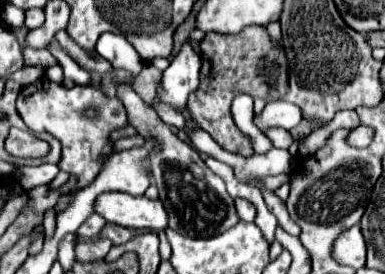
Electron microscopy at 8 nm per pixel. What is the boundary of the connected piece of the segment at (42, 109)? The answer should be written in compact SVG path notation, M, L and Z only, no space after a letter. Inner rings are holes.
M46 75L38 77L22 91L24 95L18 97L16 107L28 129L34 133L46 131L62 143L60 169L76 177L76 185L68 193L76 193L76 189L84 189L84 185L90 185L96 179L96 173L100 173L100 169L104 167L104 161L108 161L108 157L116 153L114 143L110 141L110 133L122 129L128 123L124 105L118 99L104 97L104 93L100 93L100 89L96 87L78 85L68 89L62 83L50 81ZM92 105L100 109L100 117L96 117L96 121L88 121L88 117L80 117L80 113L84 113L84 109L92 109Z

